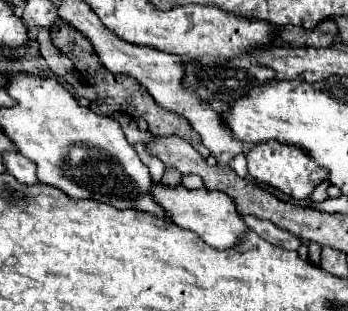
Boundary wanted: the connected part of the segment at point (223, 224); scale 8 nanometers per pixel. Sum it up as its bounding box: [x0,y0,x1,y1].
[149,182,247,250]

